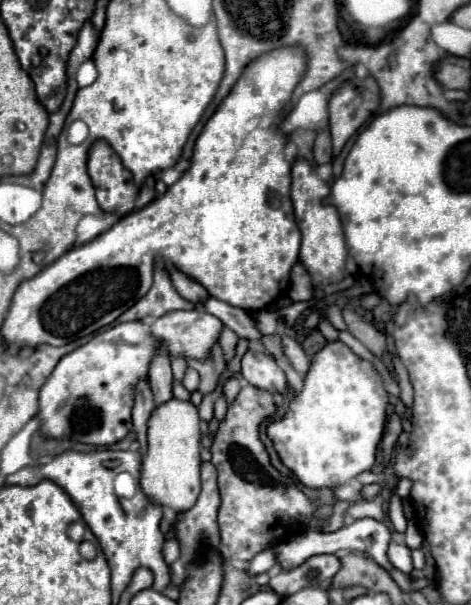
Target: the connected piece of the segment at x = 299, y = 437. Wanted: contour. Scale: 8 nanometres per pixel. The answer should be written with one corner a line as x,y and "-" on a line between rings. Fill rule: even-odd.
333,341
315,355
301,393
291,401
289,411
281,421
271,421
267,425
267,435
275,443
283,463
297,475
303,485
319,489
331,487
333,479
337,483
345,483
363,471
371,471
375,463
375,451
383,437
387,419
387,397
389,393
385,391
383,379
373,363
351,353
351,349
341,341

